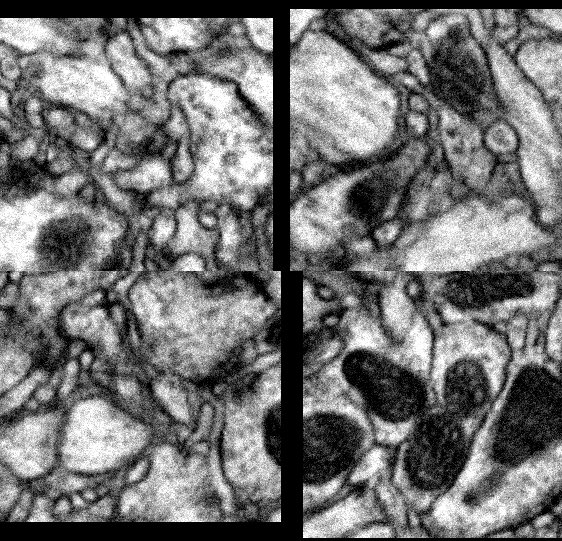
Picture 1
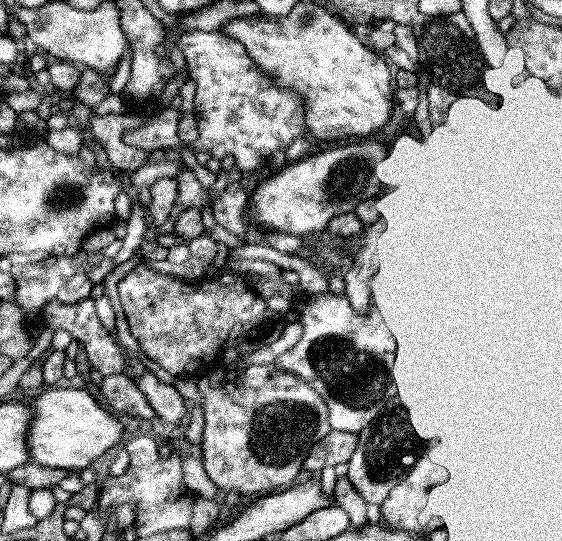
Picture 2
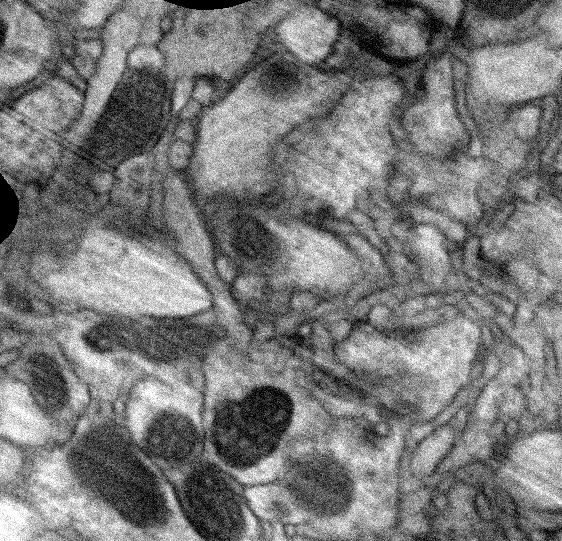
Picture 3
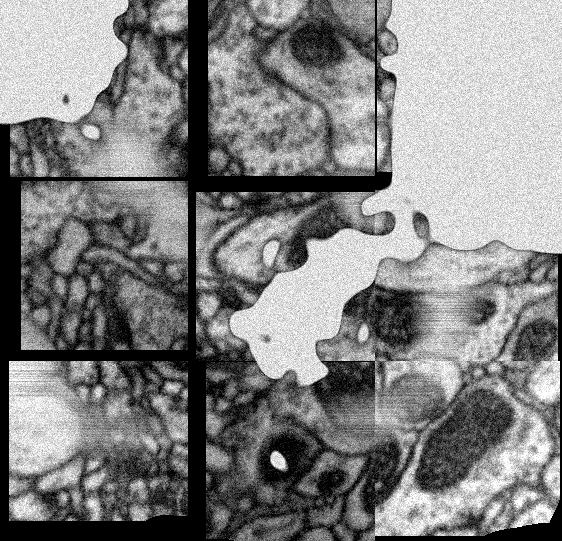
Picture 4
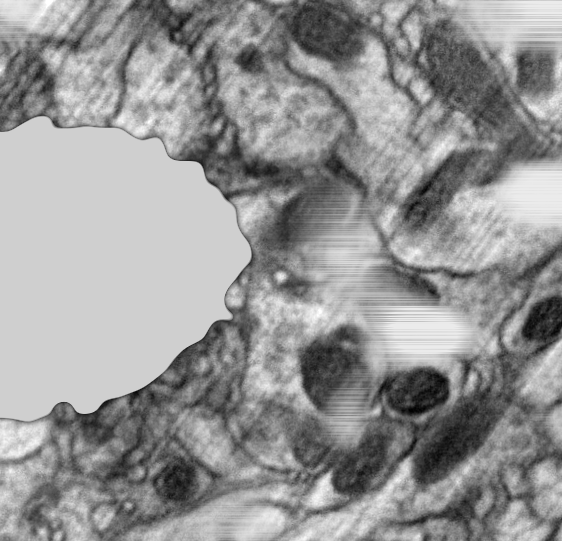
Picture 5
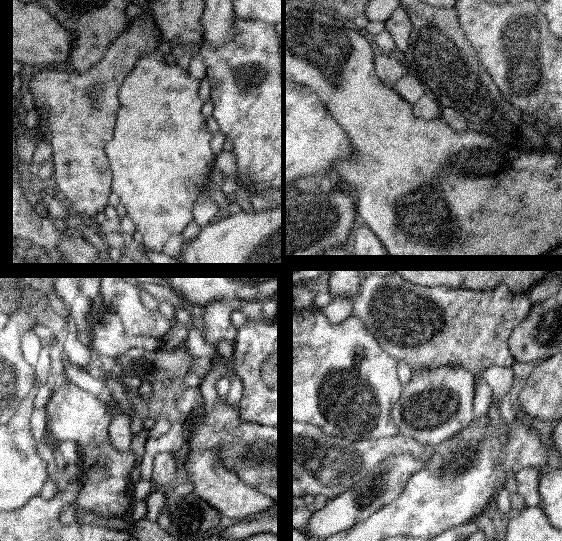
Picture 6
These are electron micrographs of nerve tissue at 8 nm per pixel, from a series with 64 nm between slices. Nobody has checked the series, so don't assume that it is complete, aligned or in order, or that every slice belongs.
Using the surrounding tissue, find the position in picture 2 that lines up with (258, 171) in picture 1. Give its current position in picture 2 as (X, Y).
(261, 133)

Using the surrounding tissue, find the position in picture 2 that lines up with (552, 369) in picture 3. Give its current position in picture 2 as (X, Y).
(47, 327)

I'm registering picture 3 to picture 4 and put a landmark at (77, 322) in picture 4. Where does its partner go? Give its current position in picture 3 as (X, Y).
(526, 351)

